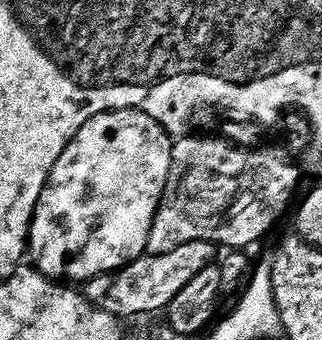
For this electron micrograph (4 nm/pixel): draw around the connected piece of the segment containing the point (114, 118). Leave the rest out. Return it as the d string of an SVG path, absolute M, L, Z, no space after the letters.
M108 109L82 123L58 155L34 207L28 253L35 269L51 279L69 277L69 282L83 283L99 273L111 273L145 252L146 235L170 171L172 143L173 138L157 121L137 109Z

